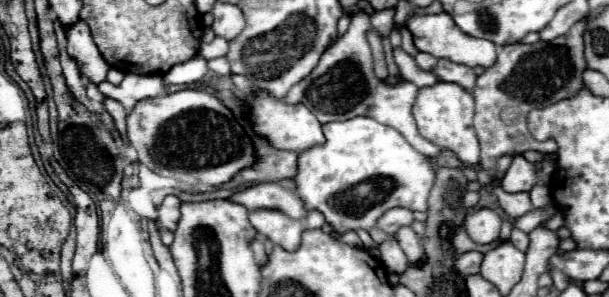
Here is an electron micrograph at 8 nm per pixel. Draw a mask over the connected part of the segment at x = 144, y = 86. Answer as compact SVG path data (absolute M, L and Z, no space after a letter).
M126 74L120 86L112 86L110 82L100 82L98 88L104 96L118 100L126 110L132 110L136 102L162 94L166 90L166 82L160 74L146 74L146 76Z

